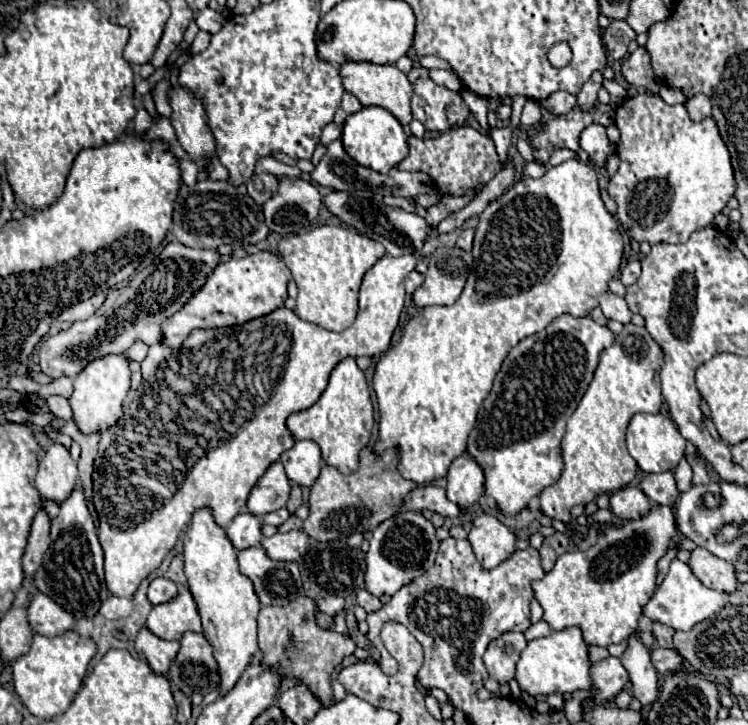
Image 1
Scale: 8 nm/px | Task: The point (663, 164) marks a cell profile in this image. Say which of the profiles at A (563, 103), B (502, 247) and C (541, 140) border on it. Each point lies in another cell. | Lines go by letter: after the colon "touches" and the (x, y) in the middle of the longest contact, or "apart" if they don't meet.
A: apart
B: touches (619, 225)
C: touches (614, 117)

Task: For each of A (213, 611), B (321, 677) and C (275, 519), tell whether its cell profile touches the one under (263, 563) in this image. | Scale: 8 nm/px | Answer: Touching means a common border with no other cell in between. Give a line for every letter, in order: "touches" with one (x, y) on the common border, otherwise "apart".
A: touches (248, 578)
B: touches (280, 605)
C: apart

